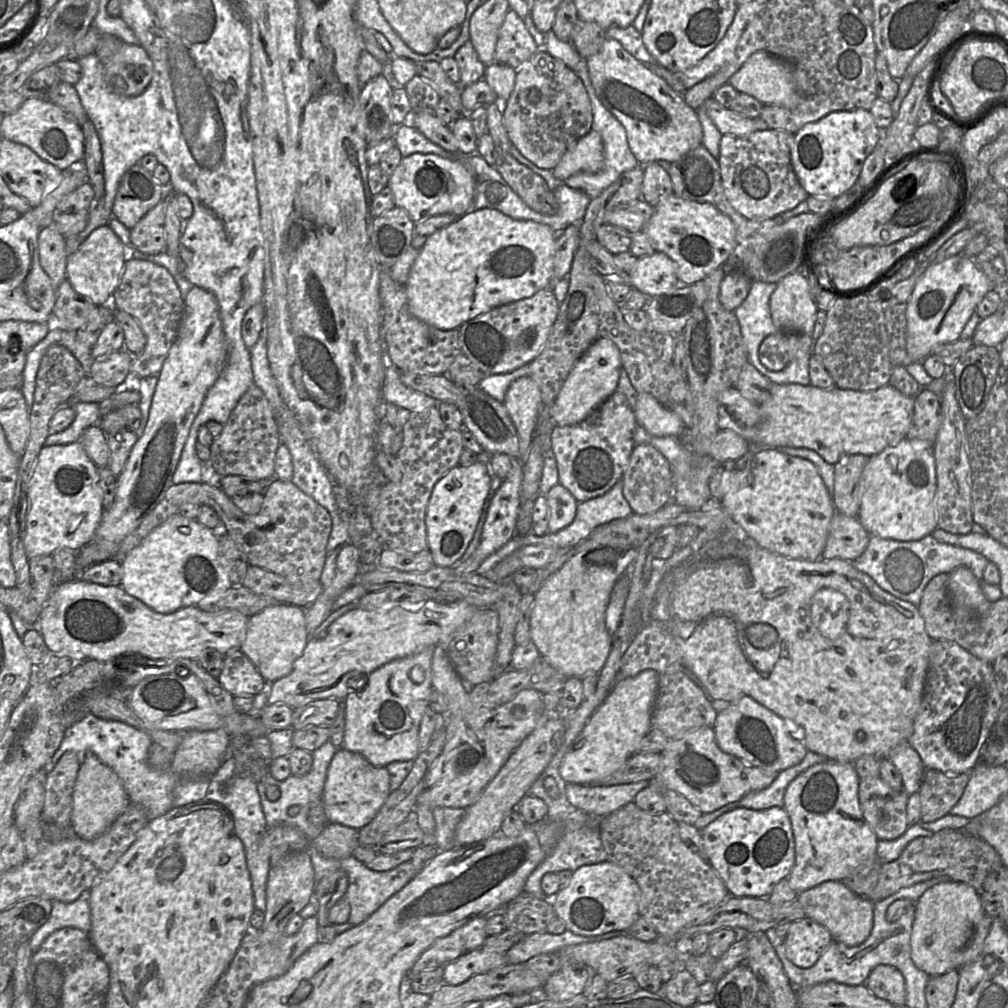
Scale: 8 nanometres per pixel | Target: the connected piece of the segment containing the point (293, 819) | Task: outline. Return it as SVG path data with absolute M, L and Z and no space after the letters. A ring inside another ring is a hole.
M326 741L319 748L310 752L312 756L312 766L309 772L303 776L290 774L285 780L279 781L274 779L270 773L268 773L257 783L260 803L268 827L279 824L295 826L303 832L309 842L313 841L322 832L325 826L316 826L308 821L309 803L311 801L322 800L322 792L327 770L337 748L339 747L335 747L330 741ZM269 786L276 786L279 788L280 796L275 801L270 801L267 798L266 791Z

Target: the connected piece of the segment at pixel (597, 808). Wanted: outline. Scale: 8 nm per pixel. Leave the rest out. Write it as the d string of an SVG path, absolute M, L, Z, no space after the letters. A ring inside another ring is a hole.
M647 780L611 786L591 786L568 783L565 786L569 803L589 814L601 818L633 802L637 793L649 785Z

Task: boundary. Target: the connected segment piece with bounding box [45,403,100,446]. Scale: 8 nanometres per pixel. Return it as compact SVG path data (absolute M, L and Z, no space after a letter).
M76 403L69 405L75 412L74 421L65 430L49 434L45 446L67 445L79 441L82 434L100 420L97 403Z

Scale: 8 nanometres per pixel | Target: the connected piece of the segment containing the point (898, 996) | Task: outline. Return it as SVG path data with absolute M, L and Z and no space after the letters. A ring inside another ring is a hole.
M885 964L876 966L869 974L865 985L878 998L897 1006L906 1004L904 977L893 966Z

